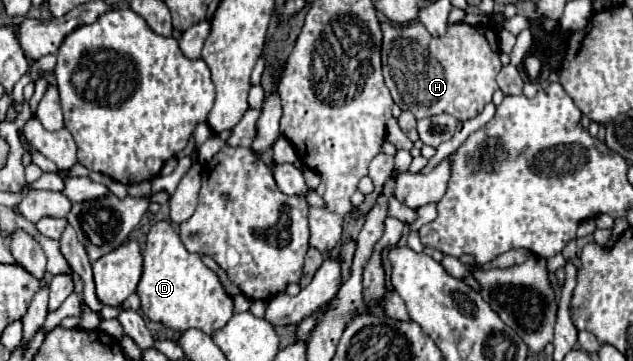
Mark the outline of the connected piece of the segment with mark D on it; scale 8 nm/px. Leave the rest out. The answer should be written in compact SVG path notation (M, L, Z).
M168 221L152 225L144 245L144 273L138 283L142 311L152 321L160 321L170 329L186 331L196 327L206 335L222 329L234 315L232 297L226 293L218 275L206 267L198 253L190 253Z

